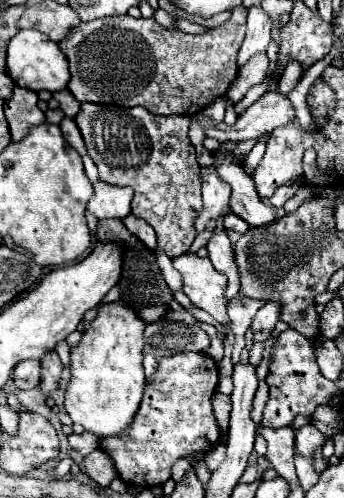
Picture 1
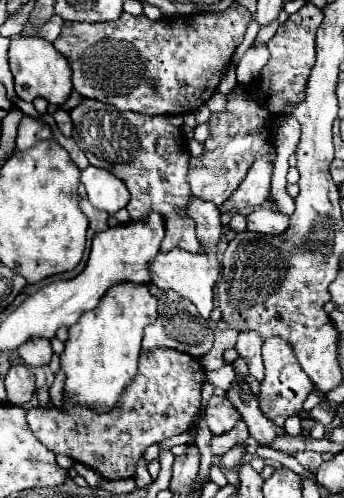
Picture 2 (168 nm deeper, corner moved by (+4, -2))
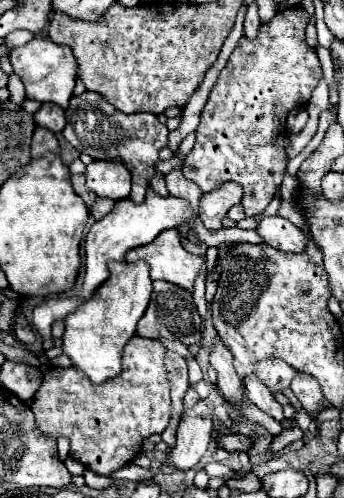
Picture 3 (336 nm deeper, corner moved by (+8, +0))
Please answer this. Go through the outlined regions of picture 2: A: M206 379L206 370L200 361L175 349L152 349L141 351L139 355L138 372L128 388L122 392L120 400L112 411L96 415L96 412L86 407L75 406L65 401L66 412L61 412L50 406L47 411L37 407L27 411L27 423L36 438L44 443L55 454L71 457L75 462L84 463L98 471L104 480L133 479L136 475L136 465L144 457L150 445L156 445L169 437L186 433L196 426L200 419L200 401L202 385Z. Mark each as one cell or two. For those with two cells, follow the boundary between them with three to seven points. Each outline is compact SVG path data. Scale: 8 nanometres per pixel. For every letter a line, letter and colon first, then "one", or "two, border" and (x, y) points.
A: one

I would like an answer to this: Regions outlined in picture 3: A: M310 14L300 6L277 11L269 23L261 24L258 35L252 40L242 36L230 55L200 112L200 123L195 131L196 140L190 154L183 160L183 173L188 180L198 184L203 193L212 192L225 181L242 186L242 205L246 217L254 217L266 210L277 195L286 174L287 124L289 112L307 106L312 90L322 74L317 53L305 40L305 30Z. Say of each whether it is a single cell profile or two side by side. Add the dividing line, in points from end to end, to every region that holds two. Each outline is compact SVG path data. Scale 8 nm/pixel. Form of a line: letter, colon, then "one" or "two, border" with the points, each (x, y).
A: one

